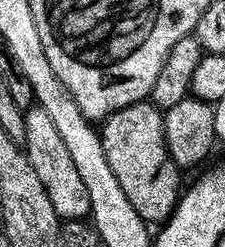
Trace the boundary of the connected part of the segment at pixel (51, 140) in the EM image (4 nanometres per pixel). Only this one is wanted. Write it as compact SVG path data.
M32 105L24 111L26 118L26 140L23 149L26 157L31 160L31 168L35 168L35 176L39 176L43 184L43 192L47 194L47 200L51 202L51 208L55 210L58 218L88 219L90 217L91 201L87 196L86 185L78 175L71 155L55 128L54 121L47 116L47 112L39 105Z

